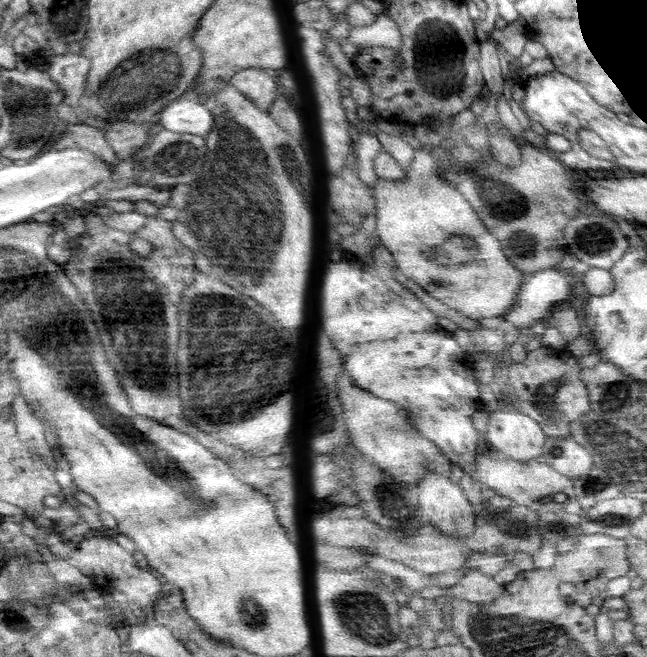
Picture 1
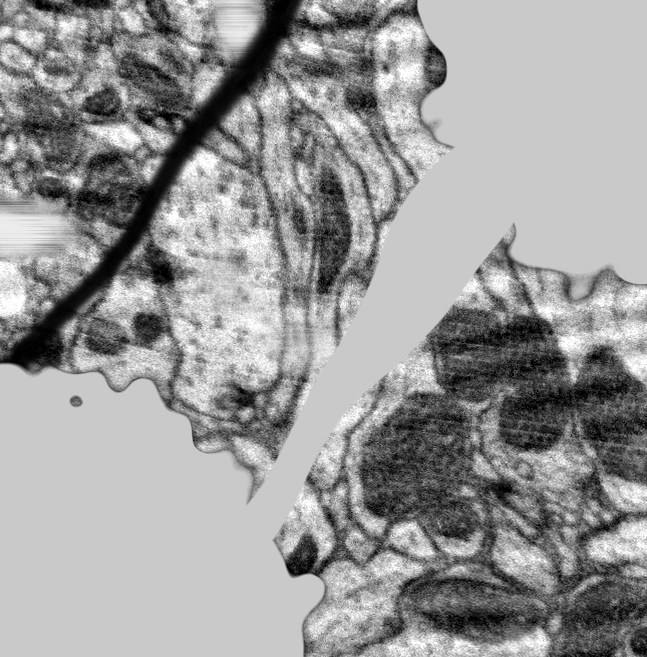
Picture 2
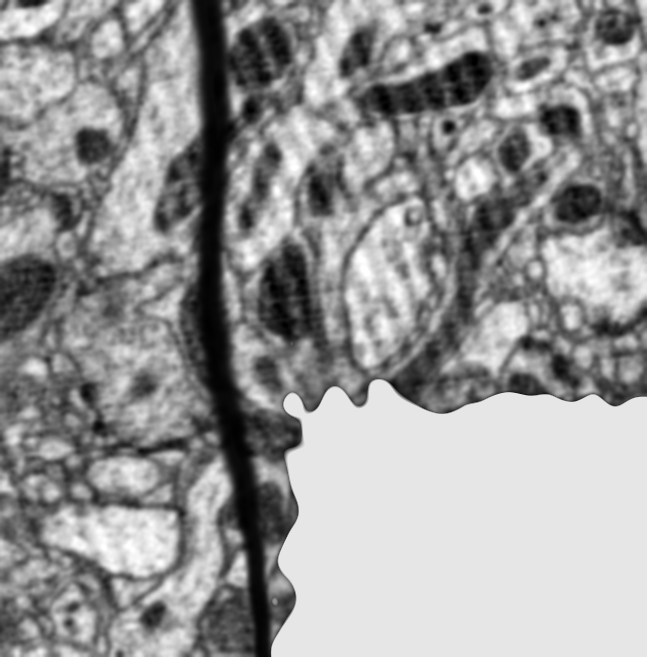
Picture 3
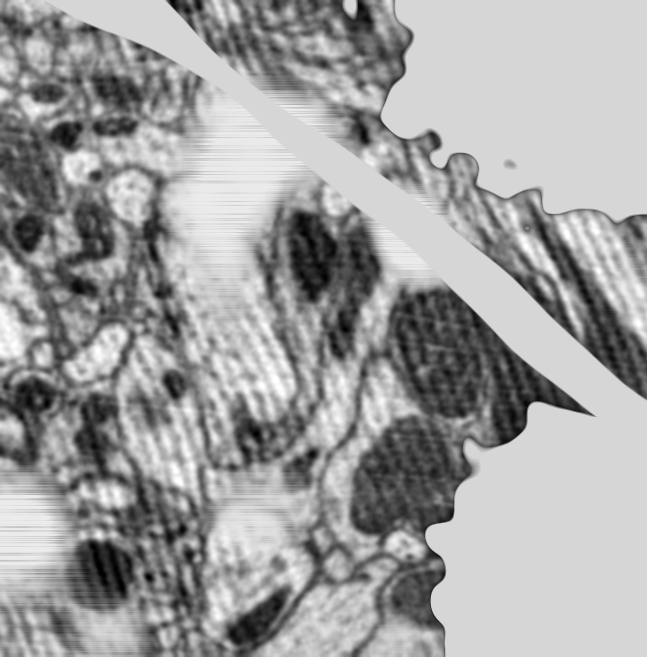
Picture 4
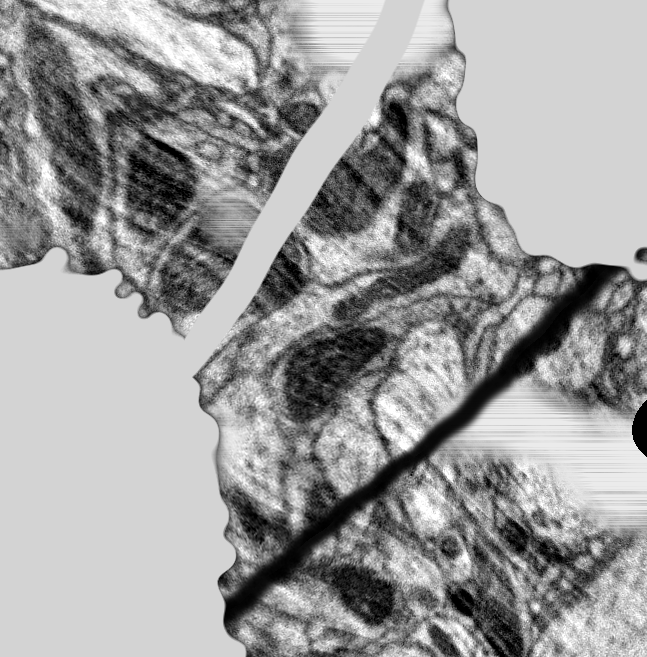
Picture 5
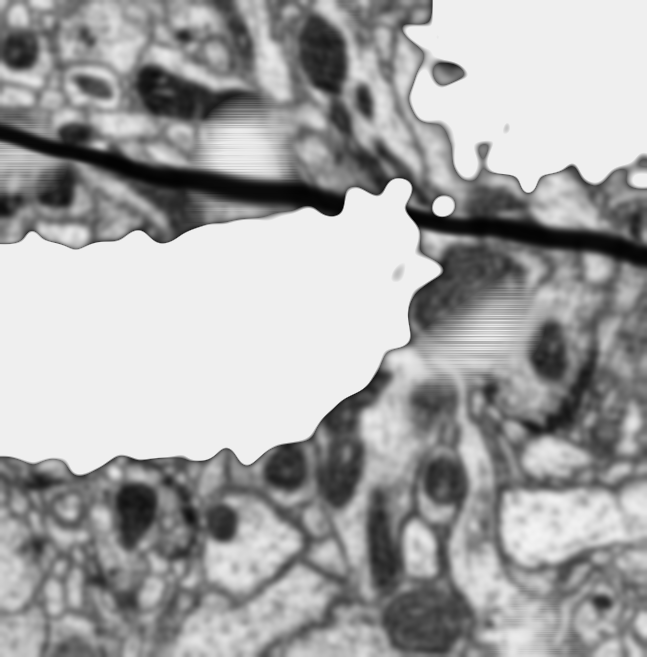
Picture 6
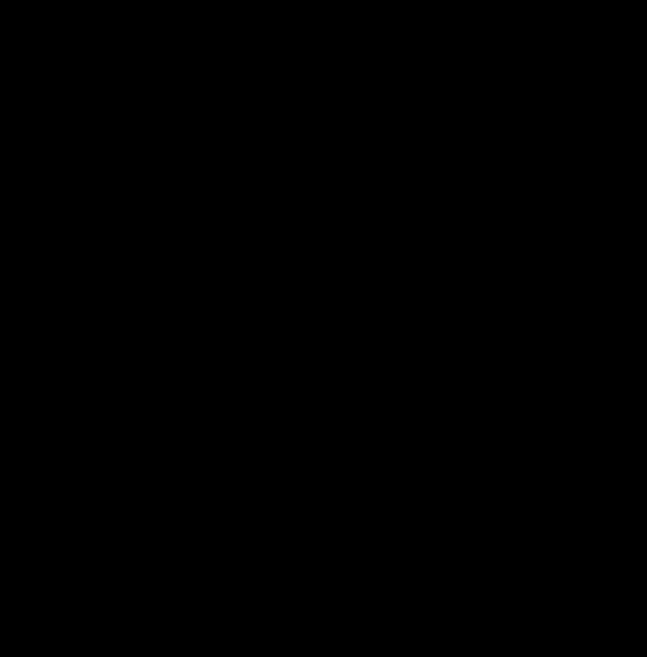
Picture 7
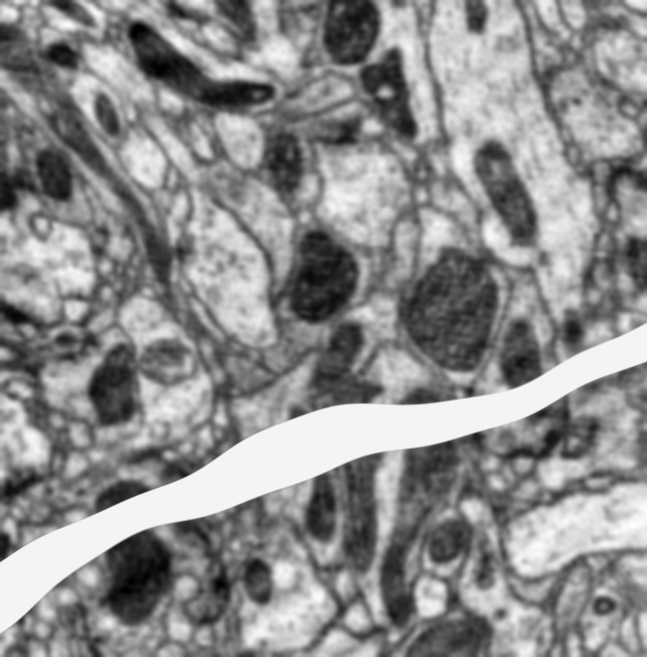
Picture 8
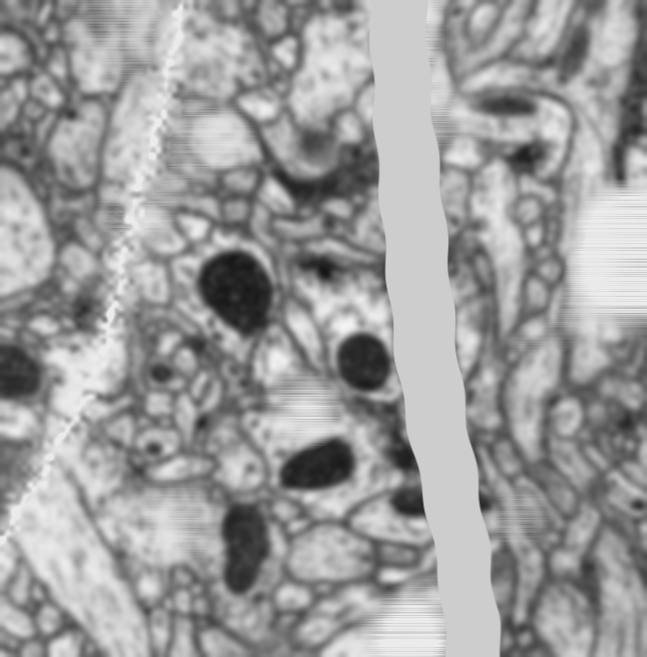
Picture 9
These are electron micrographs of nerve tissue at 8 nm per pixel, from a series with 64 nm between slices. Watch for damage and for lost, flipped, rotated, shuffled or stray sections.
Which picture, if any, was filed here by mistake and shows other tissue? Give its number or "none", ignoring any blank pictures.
9

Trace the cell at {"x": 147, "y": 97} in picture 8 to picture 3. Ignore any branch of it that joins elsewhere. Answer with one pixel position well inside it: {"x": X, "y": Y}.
{"x": 510, "y": 107}

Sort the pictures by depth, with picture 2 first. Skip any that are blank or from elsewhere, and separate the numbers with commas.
2, 4, 1, 5, 8, 6, 3

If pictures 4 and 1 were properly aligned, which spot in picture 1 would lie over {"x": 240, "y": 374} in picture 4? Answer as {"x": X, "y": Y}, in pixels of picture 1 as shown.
{"x": 364, "y": 298}

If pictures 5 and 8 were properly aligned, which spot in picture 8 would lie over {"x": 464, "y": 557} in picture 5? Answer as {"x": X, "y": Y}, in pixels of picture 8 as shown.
{"x": 87, "y": 109}

